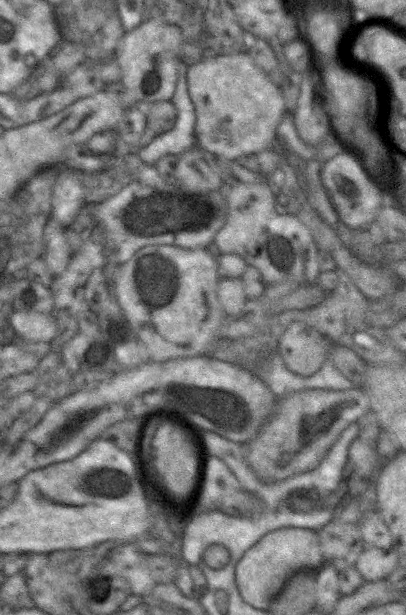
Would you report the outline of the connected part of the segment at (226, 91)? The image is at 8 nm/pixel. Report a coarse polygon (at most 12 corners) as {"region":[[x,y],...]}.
{"region":[[248,52],[189,66],[196,145],[276,146],[281,87]]}

